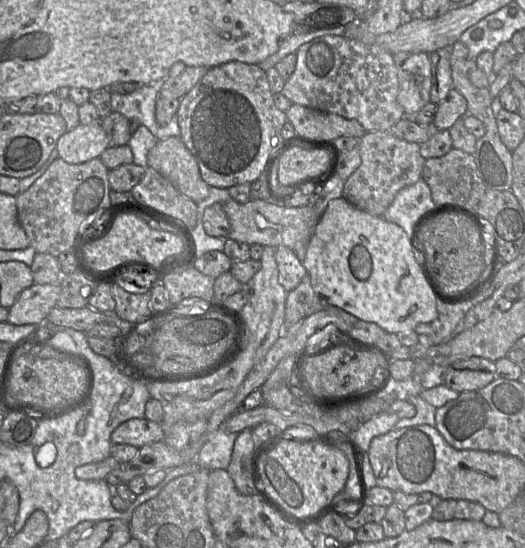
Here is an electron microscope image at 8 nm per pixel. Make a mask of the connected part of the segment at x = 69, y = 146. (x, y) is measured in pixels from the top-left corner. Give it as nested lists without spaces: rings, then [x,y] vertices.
[[[101,123],[79,124],[76,128],[66,131],[57,141],[56,150],[59,158],[69,164],[81,164],[94,158],[100,158],[102,152],[109,147],[107,134]]]

